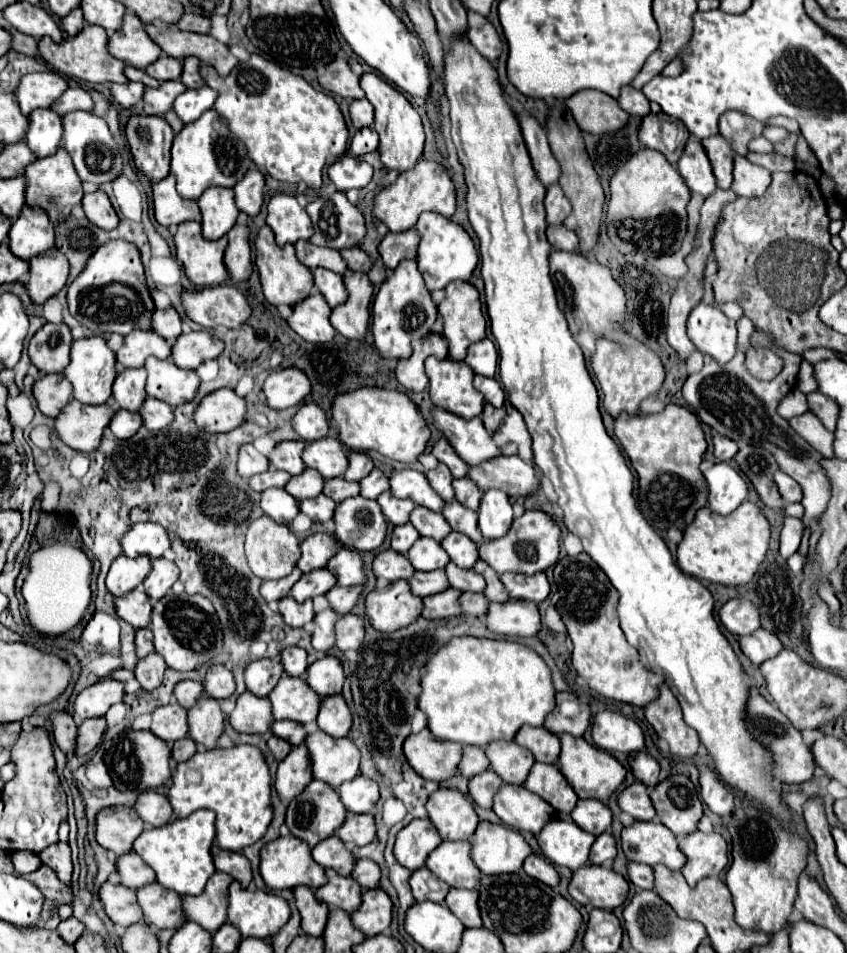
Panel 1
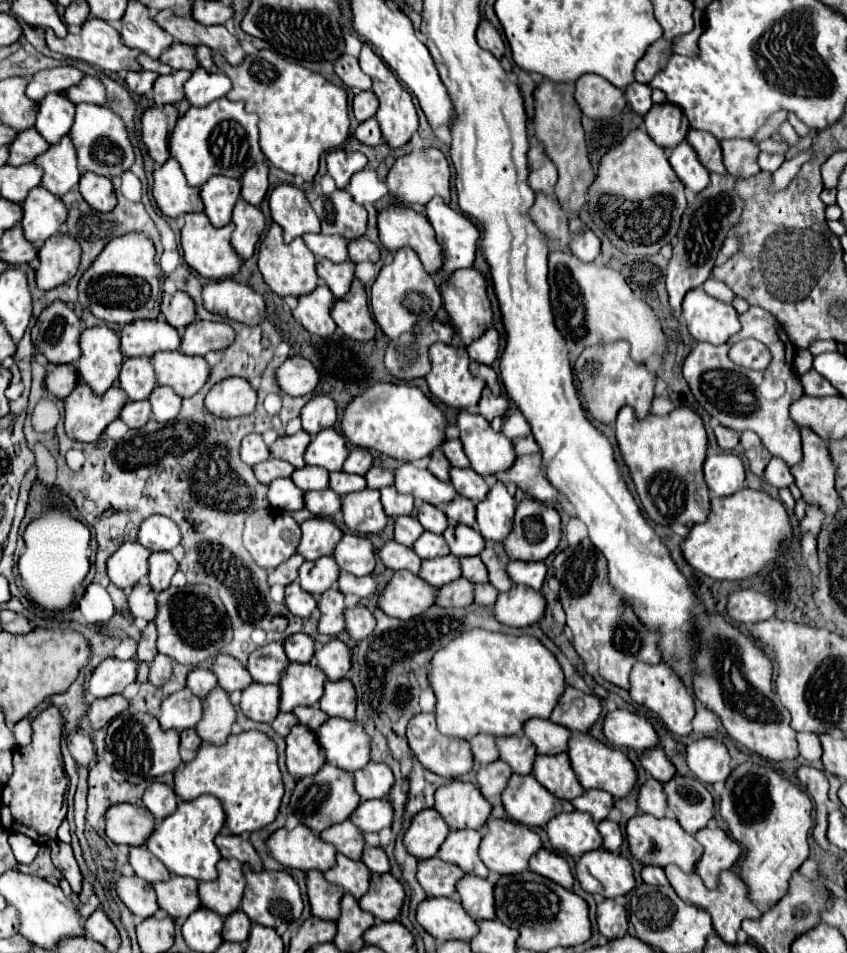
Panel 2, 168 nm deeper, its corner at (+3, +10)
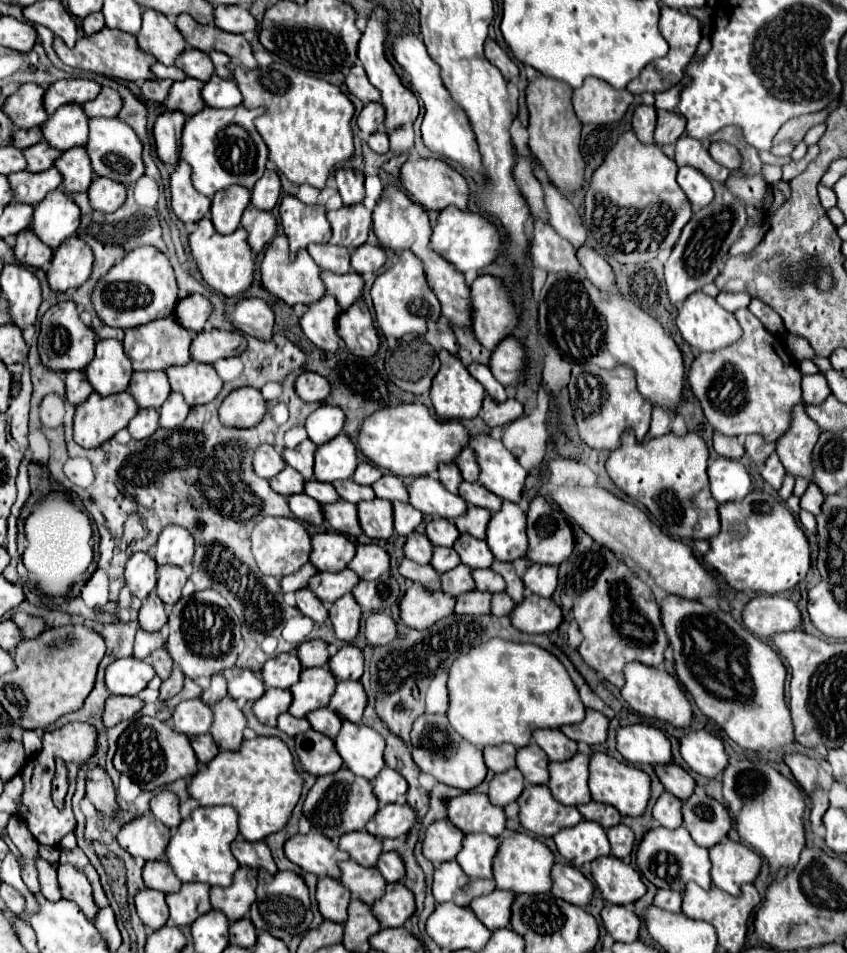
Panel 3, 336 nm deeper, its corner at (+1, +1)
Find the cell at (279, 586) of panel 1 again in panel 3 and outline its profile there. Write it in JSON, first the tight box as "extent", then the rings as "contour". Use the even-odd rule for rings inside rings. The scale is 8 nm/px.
{"extent":[280,562,316,592],"contour":[[[306,562],[298,572],[290,574],[290,576],[284,576],[284,578],[280,580],[282,592],[296,592],[296,590],[300,590],[300,588],[306,588],[308,578],[310,578],[312,574],[316,574],[316,568],[314,568],[310,562]]]}

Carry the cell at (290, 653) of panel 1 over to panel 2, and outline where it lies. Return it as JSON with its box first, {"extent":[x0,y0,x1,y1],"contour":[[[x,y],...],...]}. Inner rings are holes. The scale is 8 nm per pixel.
{"extent":[284,633,314,663],"contour":[[[294,633],[284,641],[284,649],[290,661],[308,663],[314,657],[314,639],[306,633]]]}

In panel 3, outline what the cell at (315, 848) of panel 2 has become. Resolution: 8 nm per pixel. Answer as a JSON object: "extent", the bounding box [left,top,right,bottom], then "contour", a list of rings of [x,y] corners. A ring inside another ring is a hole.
{"extent":[284,830,348,878],"contour":[[[310,830],[308,834],[296,834],[284,842],[286,858],[300,866],[304,872],[316,876],[338,878],[340,860],[348,860],[348,854],[338,850],[338,846],[324,838],[318,830]]]}

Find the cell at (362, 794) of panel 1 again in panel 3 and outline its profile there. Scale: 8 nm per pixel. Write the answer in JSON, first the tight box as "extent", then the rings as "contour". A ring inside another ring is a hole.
{"extent":[372,768,408,806],"contour":[[[382,768],[380,774],[372,782],[372,788],[374,788],[374,796],[378,798],[380,806],[384,806],[384,804],[392,804],[392,802],[402,800],[408,790],[408,784],[396,770]]]}

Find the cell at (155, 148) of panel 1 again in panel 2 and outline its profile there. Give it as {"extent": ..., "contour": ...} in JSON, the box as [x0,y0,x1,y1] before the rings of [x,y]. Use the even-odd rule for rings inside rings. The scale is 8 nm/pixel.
{"extent":[142,105,178,163],"contour":[[[174,105],[152,107],[142,115],[142,143],[148,149],[148,155],[158,163],[166,163],[170,157],[168,137],[176,125],[178,111]]]}

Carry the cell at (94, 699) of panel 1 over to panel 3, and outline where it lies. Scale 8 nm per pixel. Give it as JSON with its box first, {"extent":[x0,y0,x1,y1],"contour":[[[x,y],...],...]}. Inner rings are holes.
{"extent":[106,658,156,696],"contour":[[[118,658],[106,668],[106,688],[112,696],[134,696],[156,676],[146,660]]]}

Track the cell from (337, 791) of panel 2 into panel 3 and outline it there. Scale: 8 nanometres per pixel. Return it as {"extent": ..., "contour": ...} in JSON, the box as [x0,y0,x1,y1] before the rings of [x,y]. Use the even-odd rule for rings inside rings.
{"extent":[302,768,378,840],"contour":[[[342,768],[336,774],[320,776],[310,788],[302,806],[302,814],[310,820],[312,828],[330,840],[338,840],[346,832],[364,830],[366,822],[372,818],[372,814],[376,814],[376,810],[378,802],[372,798],[372,784],[366,778],[352,774],[348,768]]]}

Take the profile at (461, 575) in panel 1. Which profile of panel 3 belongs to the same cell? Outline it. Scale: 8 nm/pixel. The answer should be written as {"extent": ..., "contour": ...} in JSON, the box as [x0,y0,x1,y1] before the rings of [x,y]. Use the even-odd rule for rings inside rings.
{"extent":[472,568,504,592],"contour":[[[490,568],[484,570],[472,570],[472,578],[476,582],[476,590],[482,592],[502,592],[504,590],[504,578],[500,578],[500,574],[496,574]]]}

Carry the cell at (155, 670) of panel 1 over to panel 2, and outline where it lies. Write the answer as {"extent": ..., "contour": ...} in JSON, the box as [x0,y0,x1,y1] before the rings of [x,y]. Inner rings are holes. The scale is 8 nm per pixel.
{"extent":[150,655,172,687],"contour":[[[158,655],[152,663],[150,663],[150,683],[154,687],[162,687],[172,675],[172,659],[166,657],[166,655]]]}

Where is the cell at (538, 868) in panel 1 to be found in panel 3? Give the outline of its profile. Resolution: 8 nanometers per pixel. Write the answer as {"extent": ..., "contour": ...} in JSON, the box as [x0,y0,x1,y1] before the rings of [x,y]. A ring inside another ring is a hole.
{"extent":[550,864,594,906],"contour":[[[554,864],[550,876],[552,876],[552,890],[550,892],[556,894],[556,898],[566,898],[568,902],[572,902],[576,906],[586,906],[590,902],[594,886],[574,866]]]}

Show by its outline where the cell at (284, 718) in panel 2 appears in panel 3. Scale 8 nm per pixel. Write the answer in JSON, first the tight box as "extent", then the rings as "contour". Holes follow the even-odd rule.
{"extent":[278,714,310,736],"contour":[[[280,714],[280,718],[278,718],[278,730],[286,732],[288,736],[296,736],[308,728],[310,728],[310,724],[306,718],[294,718],[290,714]]]}

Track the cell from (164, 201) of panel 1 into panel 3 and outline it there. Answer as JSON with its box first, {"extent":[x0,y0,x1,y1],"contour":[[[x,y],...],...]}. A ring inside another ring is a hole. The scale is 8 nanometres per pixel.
{"extent":[170,162,210,224],"contour":[[[178,162],[176,170],[170,174],[170,206],[184,224],[198,222],[210,212],[210,200],[192,186],[190,166],[186,162]]]}

